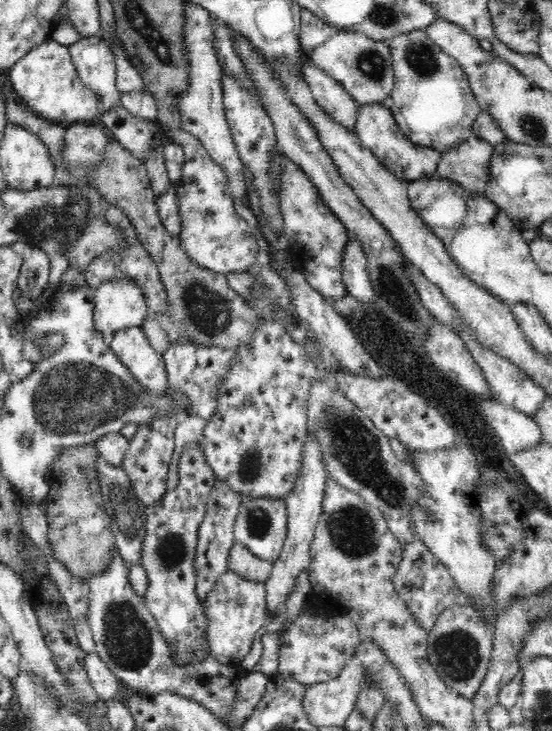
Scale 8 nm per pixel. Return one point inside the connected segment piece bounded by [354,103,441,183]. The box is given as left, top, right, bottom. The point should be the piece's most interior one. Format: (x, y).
(376, 127)

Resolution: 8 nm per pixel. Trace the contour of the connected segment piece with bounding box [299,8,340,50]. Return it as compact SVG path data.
M300 8L300 44L304 50L314 50L326 42L330 36L338 34L339 28L330 26L326 21L318 18L313 12L306 8Z

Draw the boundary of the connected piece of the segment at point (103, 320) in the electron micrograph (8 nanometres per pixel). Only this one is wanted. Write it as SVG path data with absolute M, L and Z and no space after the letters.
M111 280L95 290L94 327L110 343L116 332L141 327L150 314L147 308L134 280Z

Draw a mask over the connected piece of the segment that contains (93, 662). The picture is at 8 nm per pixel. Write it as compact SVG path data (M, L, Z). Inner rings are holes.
M95 651L85 656L85 669L94 690L105 703L116 699L122 682Z

